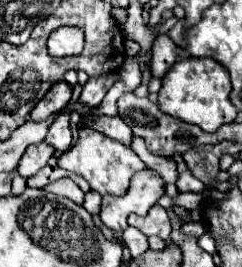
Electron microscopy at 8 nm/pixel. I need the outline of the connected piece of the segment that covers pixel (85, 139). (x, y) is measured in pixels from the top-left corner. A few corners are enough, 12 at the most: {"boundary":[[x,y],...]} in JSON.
{"boundary":[[84,128],[58,166],[98,194],[122,196],[144,162]]}

